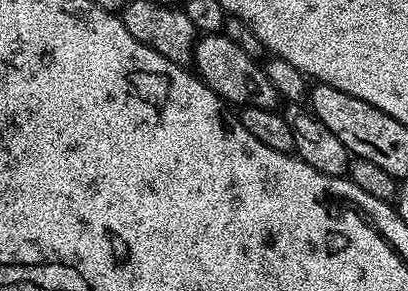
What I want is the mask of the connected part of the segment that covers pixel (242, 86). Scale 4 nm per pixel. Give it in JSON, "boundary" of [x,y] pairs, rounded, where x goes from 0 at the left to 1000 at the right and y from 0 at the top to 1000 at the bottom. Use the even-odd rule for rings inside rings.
{"boundary":[[[549,110],[485,124],[473,158],[468,223],[502,292],[517,299],[517,313],[527,313],[532,330],[564,364],[613,361],[647,375],[681,371],[681,320],[664,292],[664,275],[635,220],[632,199],[605,189],[605,175],[596,175],[596,162],[586,162],[586,148],[566,148],[566,134],[554,127]]]}

